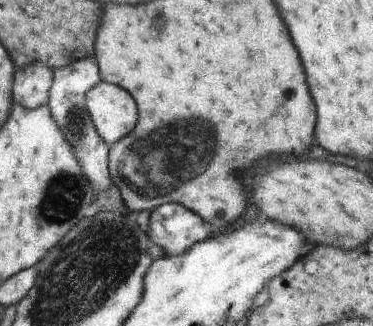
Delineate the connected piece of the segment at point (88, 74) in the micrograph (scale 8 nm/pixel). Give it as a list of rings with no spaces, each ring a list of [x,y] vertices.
[[[90,58],[76,60],[63,68],[56,68],[53,73],[51,88],[49,89],[48,107],[55,124],[61,129],[65,140],[71,144],[73,154],[83,170],[83,176],[93,186],[93,194],[99,196],[101,192],[109,190],[114,185],[108,168],[109,146],[97,134],[97,130],[87,112],[85,96],[87,92],[101,82],[98,64]]]

